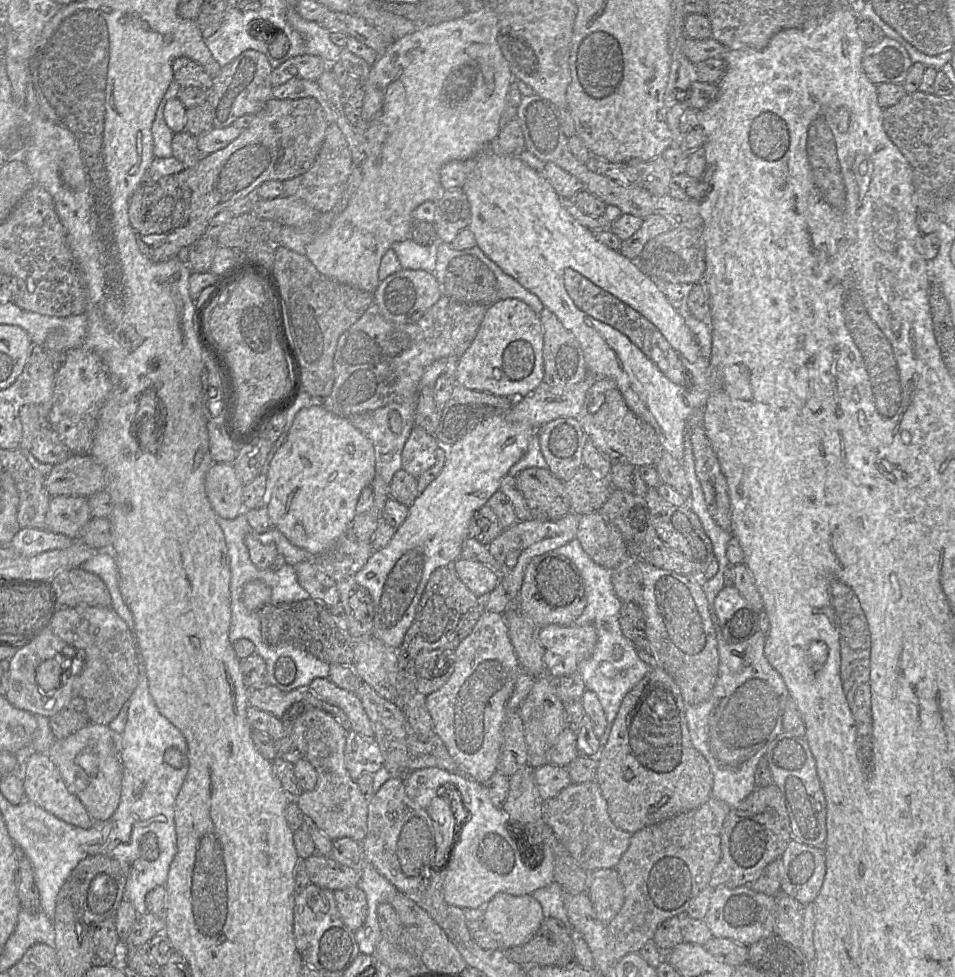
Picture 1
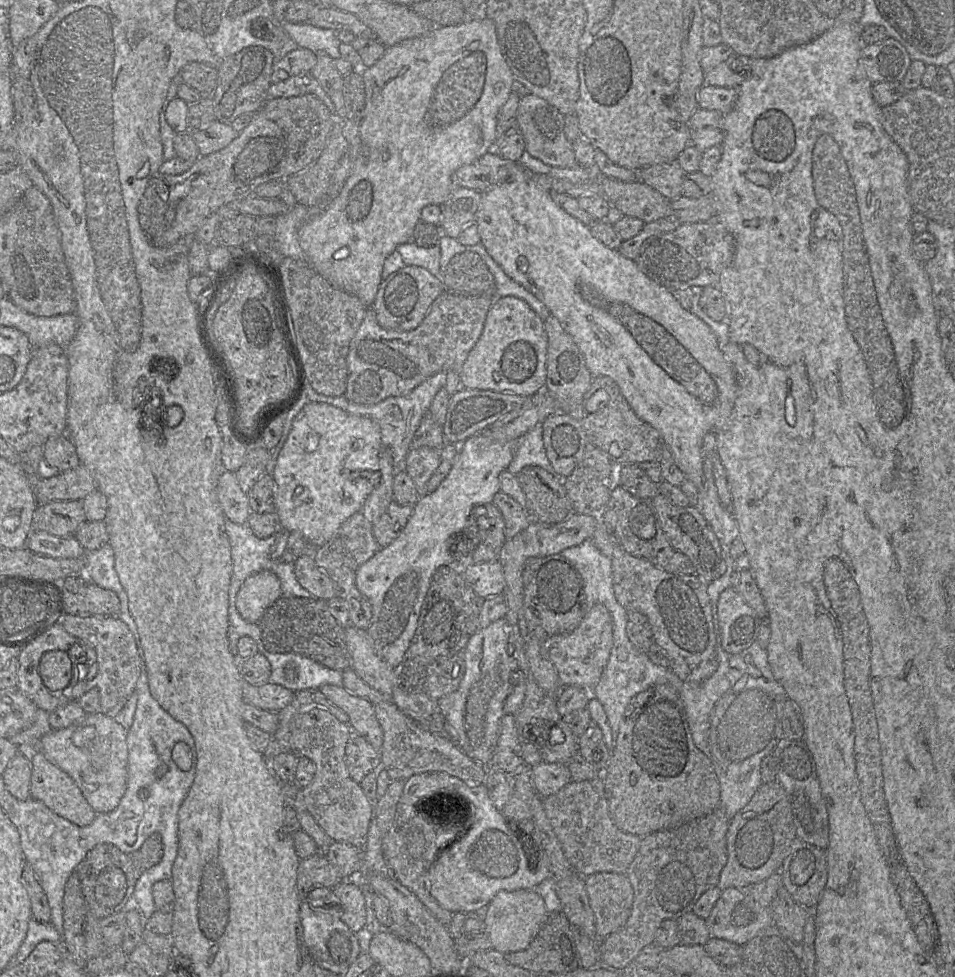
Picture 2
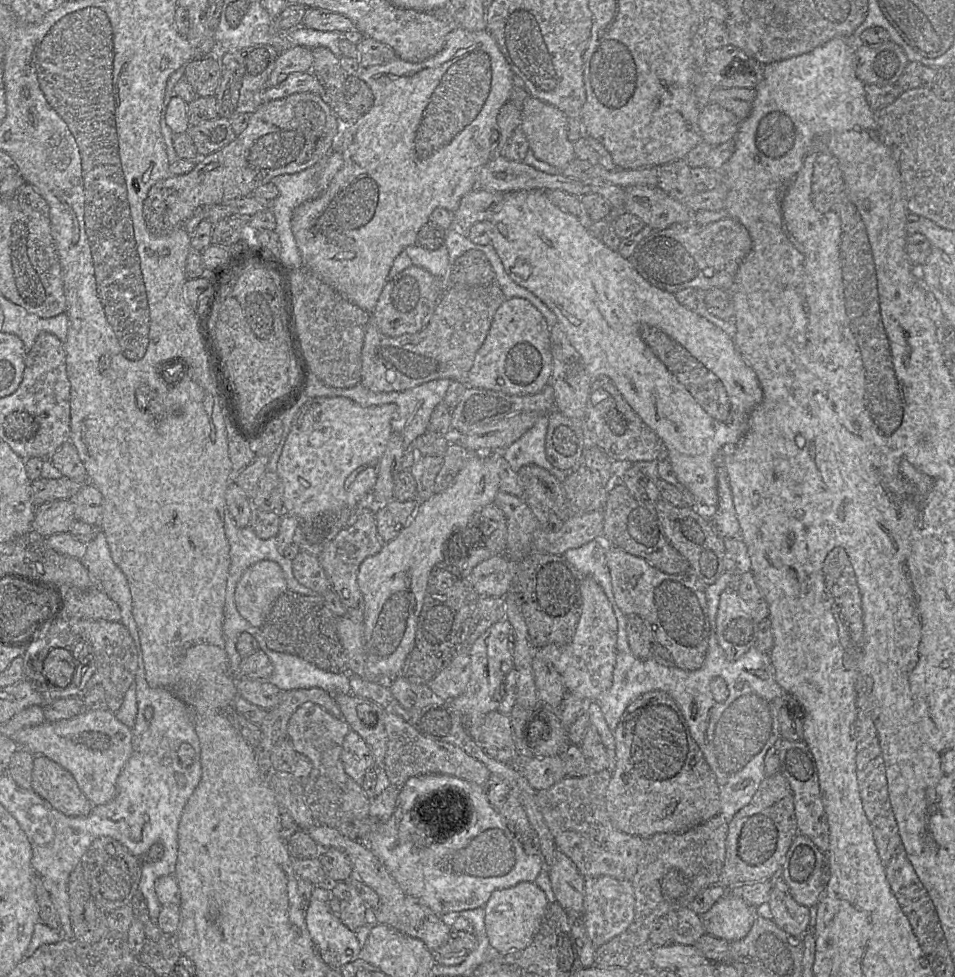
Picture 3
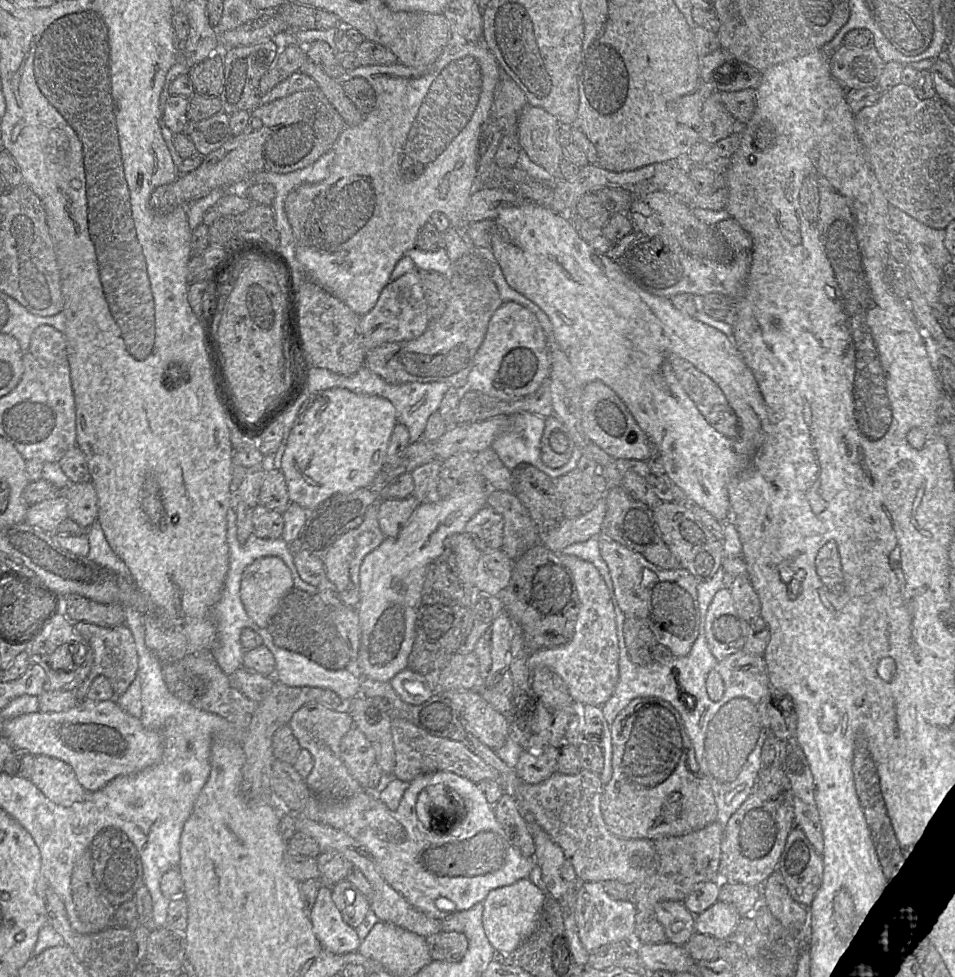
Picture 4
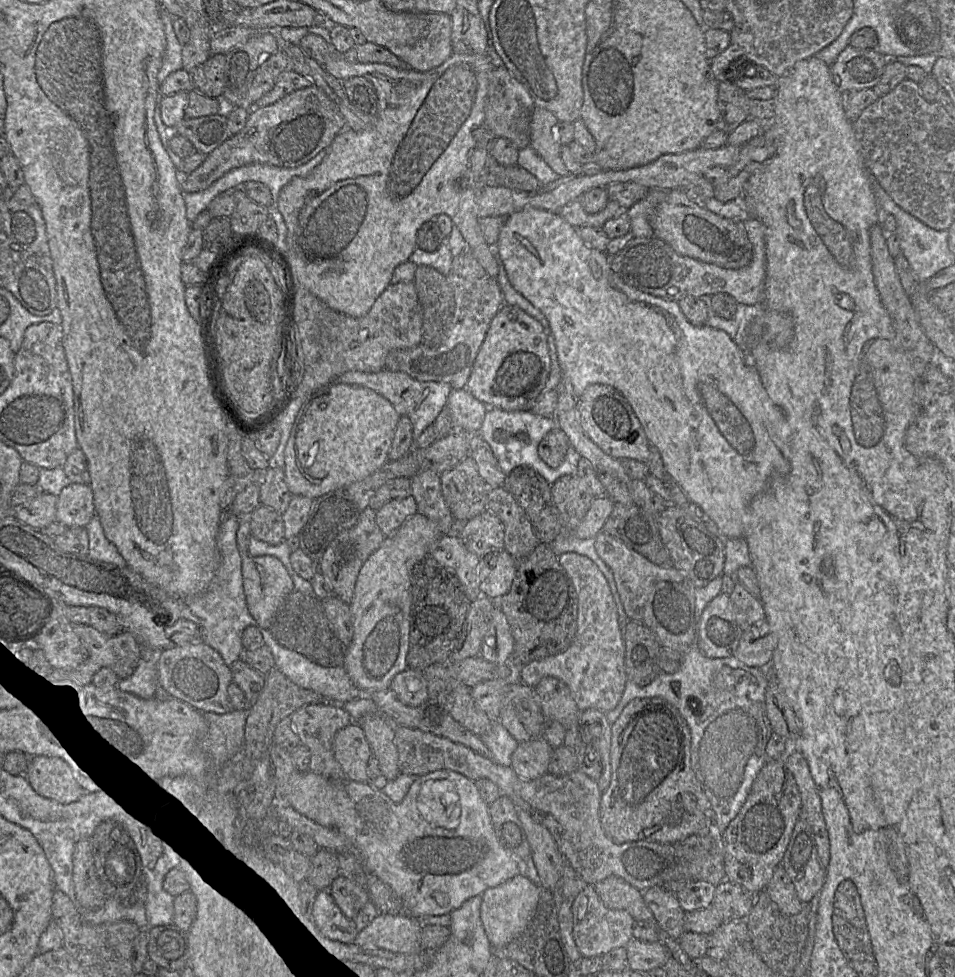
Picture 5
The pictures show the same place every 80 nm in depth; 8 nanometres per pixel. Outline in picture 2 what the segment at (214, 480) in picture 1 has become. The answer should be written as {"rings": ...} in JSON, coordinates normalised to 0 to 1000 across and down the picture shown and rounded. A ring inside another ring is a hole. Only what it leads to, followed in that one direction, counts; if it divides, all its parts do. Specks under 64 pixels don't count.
{"rings":[[[235,482],[227,494],[227,509],[237,530],[255,536],[263,525],[260,505],[255,504],[245,483]]]}

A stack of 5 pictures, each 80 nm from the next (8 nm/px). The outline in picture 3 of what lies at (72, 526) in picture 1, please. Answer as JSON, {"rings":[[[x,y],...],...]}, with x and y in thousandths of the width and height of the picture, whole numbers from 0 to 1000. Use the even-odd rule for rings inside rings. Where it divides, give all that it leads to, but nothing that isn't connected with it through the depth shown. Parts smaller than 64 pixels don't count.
{"rings":[[[64,511],[38,518],[34,541],[45,550],[71,546],[79,530],[75,511]]]}

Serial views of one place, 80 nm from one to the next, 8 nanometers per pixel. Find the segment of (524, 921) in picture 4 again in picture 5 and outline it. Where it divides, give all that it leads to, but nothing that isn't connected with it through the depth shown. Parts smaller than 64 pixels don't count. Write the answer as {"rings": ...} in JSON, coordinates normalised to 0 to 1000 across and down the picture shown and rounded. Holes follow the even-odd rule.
{"rings":[[[546,895],[505,914],[503,941],[515,969],[532,966],[550,951],[560,936],[564,917],[563,907]]]}

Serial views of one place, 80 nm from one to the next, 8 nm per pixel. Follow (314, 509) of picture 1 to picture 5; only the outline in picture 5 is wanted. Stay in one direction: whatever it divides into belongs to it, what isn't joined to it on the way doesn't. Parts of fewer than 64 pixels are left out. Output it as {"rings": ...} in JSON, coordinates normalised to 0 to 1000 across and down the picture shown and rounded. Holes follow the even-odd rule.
{"rings":[[[348,391],[328,401],[310,425],[297,462],[305,506],[330,512],[391,485],[407,471],[418,429],[404,407],[383,396]]]}

